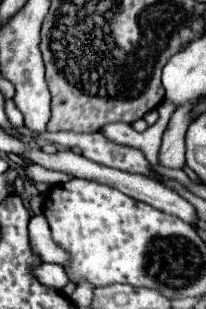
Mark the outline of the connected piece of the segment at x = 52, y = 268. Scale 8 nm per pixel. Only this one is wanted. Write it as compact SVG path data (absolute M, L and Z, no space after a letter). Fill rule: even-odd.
M41 264L39 268L35 268L35 272L37 272L37 278L41 278L45 286L51 286L57 290L63 290L65 284L69 282L59 264Z

